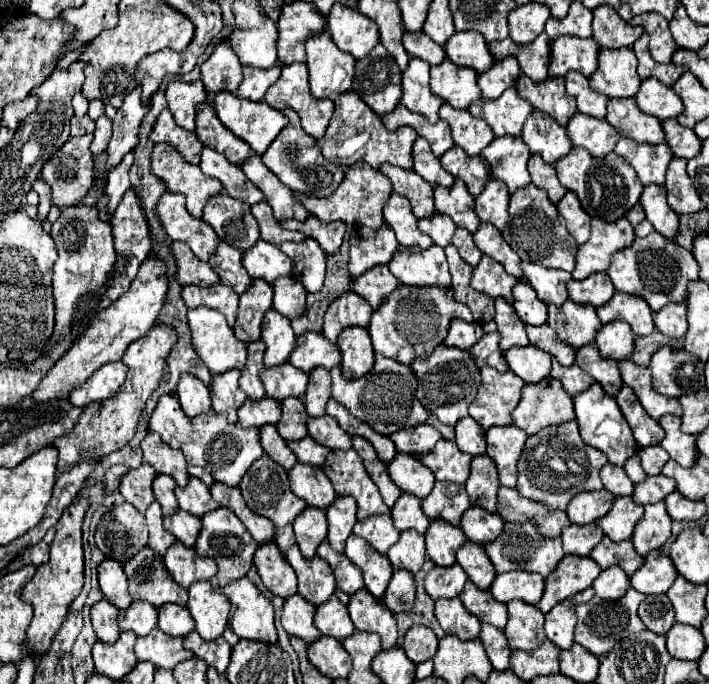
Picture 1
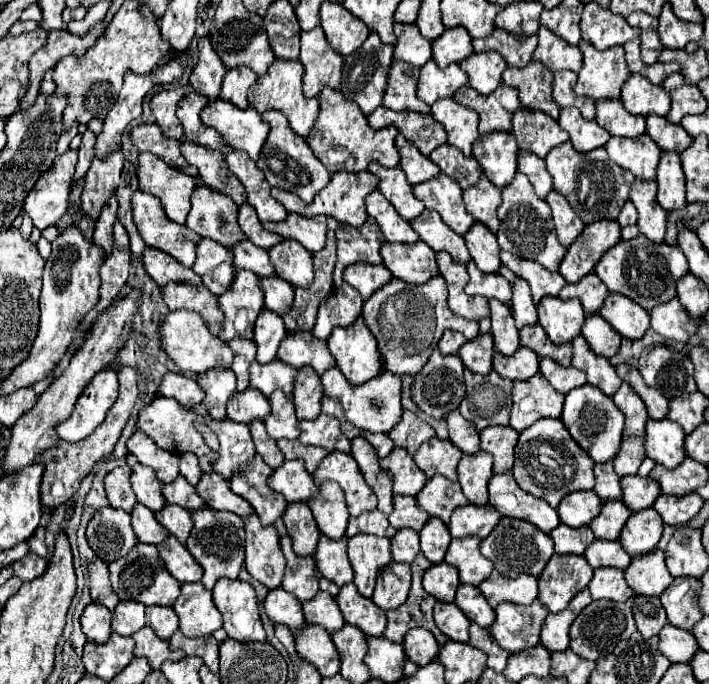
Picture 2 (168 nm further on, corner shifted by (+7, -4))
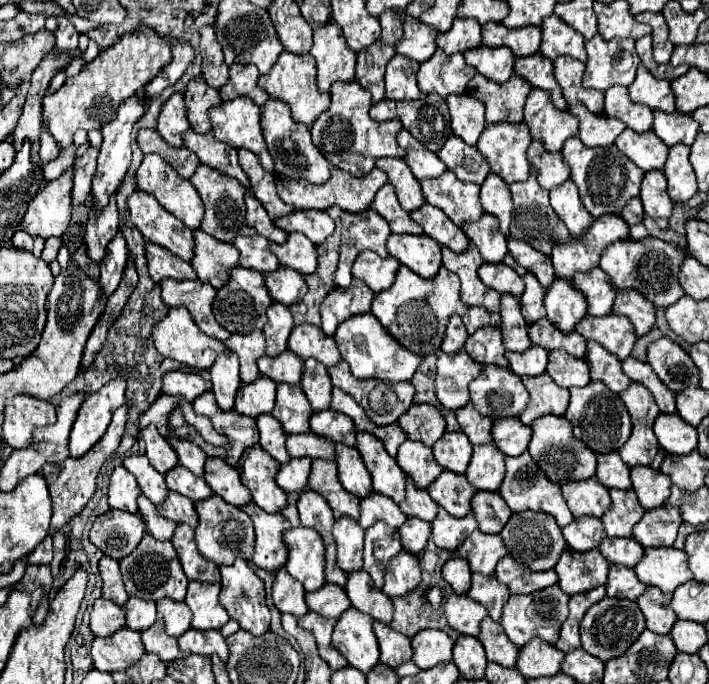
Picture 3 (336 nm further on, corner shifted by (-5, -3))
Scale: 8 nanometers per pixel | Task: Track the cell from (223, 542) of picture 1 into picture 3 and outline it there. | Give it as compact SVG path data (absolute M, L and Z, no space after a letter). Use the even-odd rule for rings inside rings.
M216 494L206 498L204 502L198 502L196 512L200 516L200 524L196 528L196 546L204 558L216 562L216 566L232 564L238 556L252 560L256 536L254 536L252 518L248 514L240 512L240 508L232 508L232 506L224 504L222 498Z

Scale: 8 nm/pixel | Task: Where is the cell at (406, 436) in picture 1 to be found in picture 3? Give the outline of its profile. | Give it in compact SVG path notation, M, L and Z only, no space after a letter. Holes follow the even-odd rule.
M412 404L410 410L400 416L398 424L408 434L408 440L416 440L426 446L432 446L446 432L444 416L430 404Z

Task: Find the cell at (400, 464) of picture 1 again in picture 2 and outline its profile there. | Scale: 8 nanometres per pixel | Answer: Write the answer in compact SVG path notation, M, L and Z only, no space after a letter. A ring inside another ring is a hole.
M394 447L392 453L380 461L380 465L388 471L392 471L394 477L394 493L400 495L416 495L424 483L428 481L428 477L416 467L414 459L408 455L408 451Z

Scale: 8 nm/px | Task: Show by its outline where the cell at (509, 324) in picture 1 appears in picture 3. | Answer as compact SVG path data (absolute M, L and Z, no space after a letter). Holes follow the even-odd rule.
M504 294L502 296L502 340L504 340L504 348L506 350L514 350L514 352L524 352L532 346L530 338L528 338L528 324L522 318L520 312L520 302L516 296L512 294Z

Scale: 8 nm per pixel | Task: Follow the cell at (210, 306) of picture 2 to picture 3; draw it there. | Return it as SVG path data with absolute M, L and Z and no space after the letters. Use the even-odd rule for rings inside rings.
M164 280L160 282L162 286L162 298L168 306L176 308L176 306L184 306L190 310L192 318L196 320L198 328L208 334L208 336L214 336L222 342L228 340L230 332L224 330L216 318L214 318L214 312L212 312L212 304L214 304L214 296L216 296L216 290L212 286L208 286L206 282L200 282L200 280Z

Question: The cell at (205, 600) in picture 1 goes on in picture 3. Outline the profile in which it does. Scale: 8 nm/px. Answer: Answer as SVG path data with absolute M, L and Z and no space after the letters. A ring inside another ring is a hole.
M190 582L186 604L192 610L192 628L196 630L210 630L210 628L222 628L230 616L218 602L220 584L202 584L202 582Z

